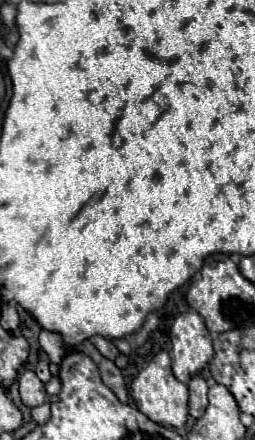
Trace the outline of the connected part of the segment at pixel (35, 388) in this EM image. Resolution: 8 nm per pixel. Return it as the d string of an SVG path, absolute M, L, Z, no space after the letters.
M24 370L18 378L18 384L20 384L20 398L28 408L34 408L46 402L44 384L32 370Z

